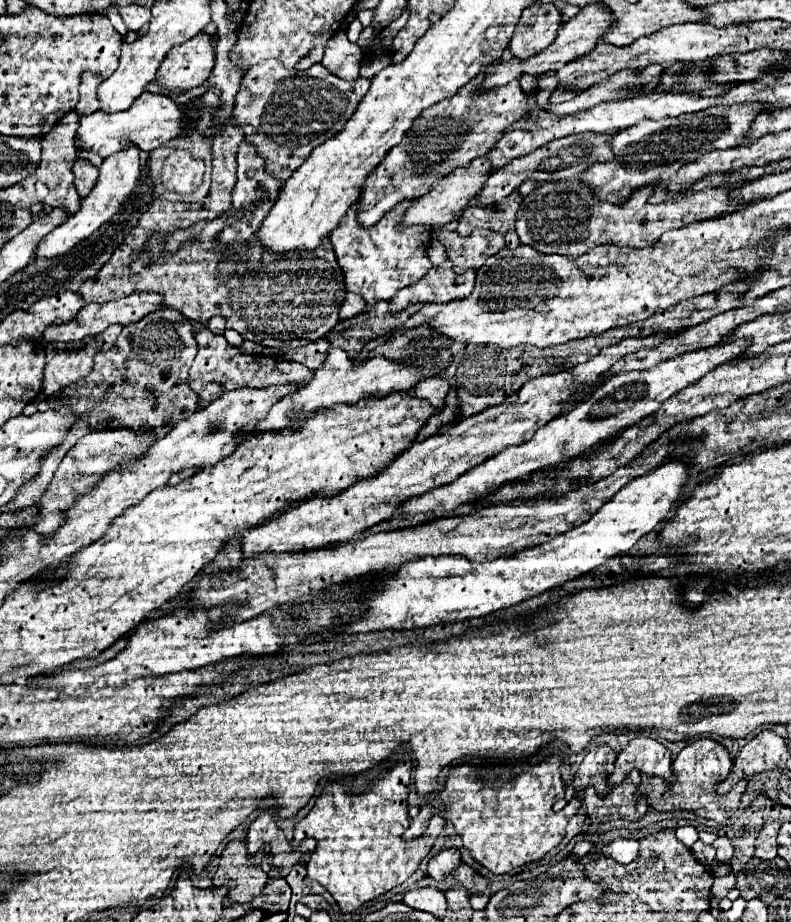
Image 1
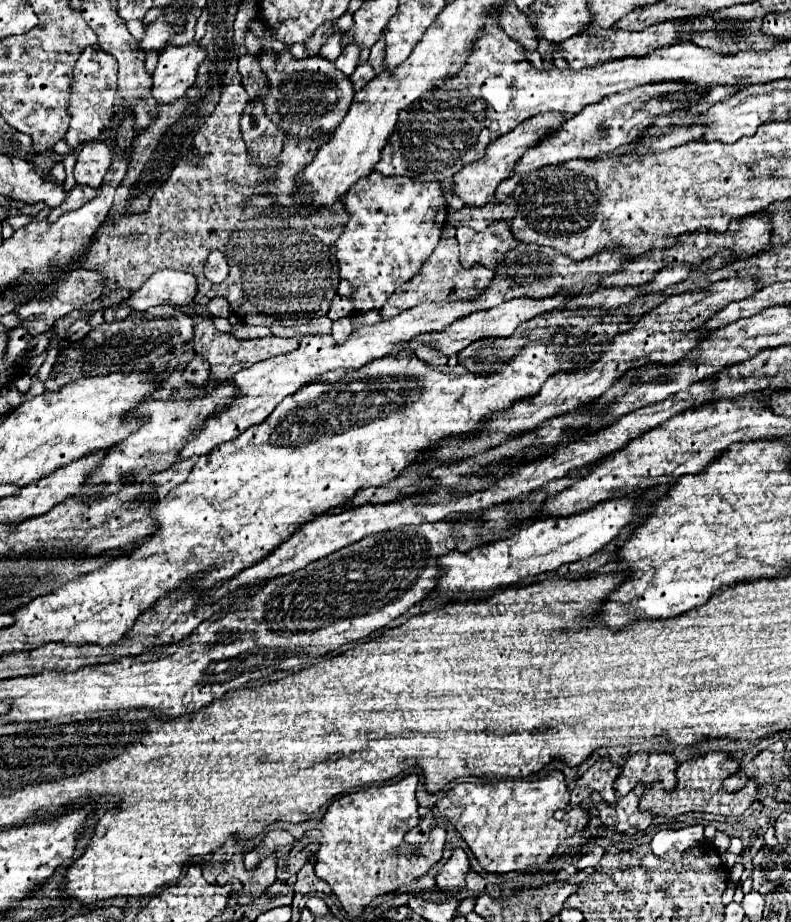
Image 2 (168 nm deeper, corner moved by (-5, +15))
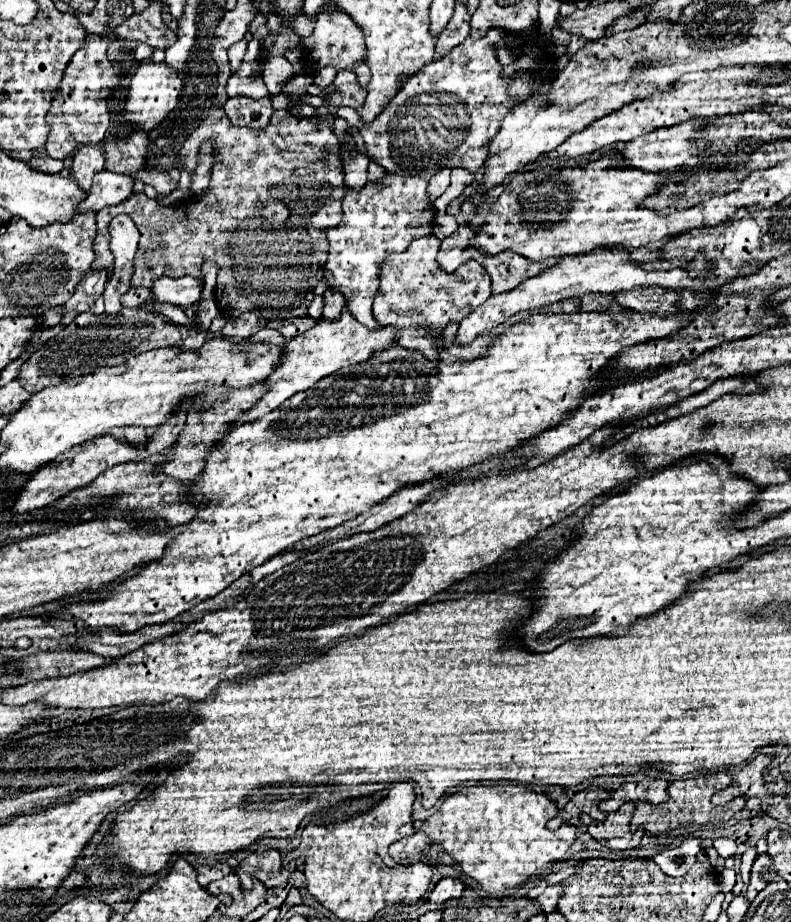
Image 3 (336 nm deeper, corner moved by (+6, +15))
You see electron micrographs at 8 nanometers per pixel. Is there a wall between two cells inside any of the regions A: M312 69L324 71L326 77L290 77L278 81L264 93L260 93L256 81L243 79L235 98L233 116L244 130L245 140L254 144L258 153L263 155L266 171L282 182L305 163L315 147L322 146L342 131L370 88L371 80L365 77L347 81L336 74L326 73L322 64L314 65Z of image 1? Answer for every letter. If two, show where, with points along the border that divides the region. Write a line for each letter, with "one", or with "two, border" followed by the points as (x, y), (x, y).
A: one

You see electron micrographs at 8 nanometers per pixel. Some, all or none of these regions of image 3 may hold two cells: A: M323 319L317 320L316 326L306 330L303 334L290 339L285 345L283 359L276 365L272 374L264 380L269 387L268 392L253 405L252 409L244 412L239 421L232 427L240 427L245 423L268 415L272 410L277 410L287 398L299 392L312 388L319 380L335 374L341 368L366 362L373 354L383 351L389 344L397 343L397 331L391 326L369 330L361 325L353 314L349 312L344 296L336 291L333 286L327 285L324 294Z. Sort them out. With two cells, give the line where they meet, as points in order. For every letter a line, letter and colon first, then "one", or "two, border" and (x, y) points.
A: two, border (345, 303), (335, 319), (323, 319)

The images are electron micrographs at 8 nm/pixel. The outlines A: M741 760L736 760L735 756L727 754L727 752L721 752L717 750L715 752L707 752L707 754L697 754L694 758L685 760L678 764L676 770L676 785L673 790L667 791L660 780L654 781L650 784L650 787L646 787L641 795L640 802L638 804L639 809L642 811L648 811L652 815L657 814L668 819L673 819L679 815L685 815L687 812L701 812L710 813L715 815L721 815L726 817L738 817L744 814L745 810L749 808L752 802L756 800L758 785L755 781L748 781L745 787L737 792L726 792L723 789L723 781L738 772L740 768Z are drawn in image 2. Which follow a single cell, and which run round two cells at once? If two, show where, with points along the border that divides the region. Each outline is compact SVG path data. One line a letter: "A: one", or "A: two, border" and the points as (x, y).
A: one

